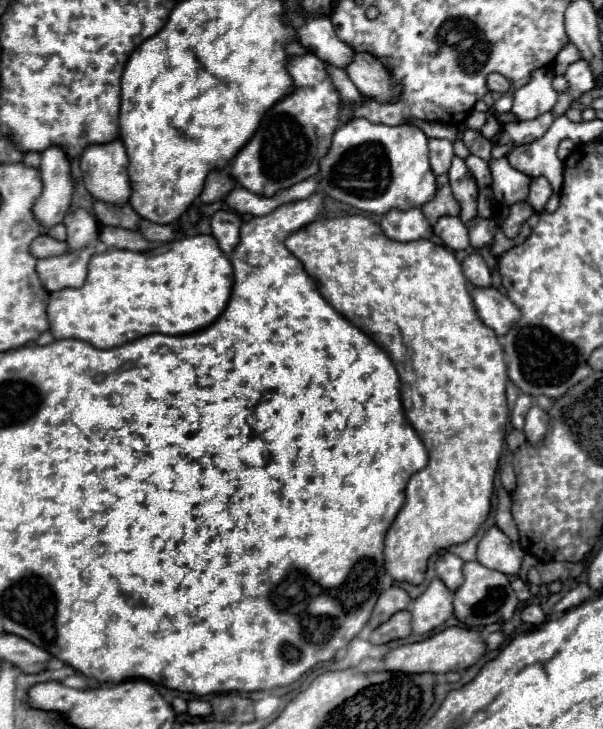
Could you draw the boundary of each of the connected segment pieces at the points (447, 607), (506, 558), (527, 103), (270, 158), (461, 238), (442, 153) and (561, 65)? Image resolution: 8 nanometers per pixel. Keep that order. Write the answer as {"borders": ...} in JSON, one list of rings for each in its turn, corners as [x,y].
{"borders":[[[[435,578],[427,586],[427,590],[413,600],[411,604],[411,626],[413,634],[429,634],[445,624],[445,620],[453,614],[453,594],[447,586]]],[[[493,526],[479,542],[477,560],[487,566],[495,568],[507,576],[517,576],[521,570],[521,560],[525,552],[517,544],[513,544],[497,526]]],[[[539,68],[533,72],[529,84],[515,90],[515,102],[511,108],[511,114],[523,122],[533,120],[549,110],[553,110],[557,102],[557,92],[551,86],[553,70],[551,68]]],[[[315,54],[291,58],[289,74],[296,89],[265,114],[255,136],[233,158],[229,168],[231,178],[239,182],[239,186],[265,198],[315,176],[319,172],[319,160],[329,152],[331,136],[339,126],[341,98],[325,70],[325,62]]],[[[443,216],[433,226],[433,232],[451,250],[465,250],[465,248],[469,248],[469,232],[467,232],[467,226],[461,222],[459,216]]],[[[429,140],[429,158],[431,158],[431,170],[435,176],[447,174],[453,160],[453,144],[449,140]]],[[[567,44],[567,46],[557,54],[557,58],[555,58],[555,62],[553,62],[555,74],[565,74],[567,66],[573,64],[573,62],[575,62],[575,46],[573,46],[573,44]]]]}

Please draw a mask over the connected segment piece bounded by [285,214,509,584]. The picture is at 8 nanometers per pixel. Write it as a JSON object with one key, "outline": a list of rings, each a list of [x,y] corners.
{"outline":[[[359,214],[315,220],[291,234],[285,240],[285,246],[303,262],[323,298],[381,346],[399,372],[405,416],[429,450],[429,464],[411,476],[405,490],[405,506],[385,536],[385,572],[395,582],[421,584],[425,580],[429,556],[453,544],[467,542],[489,516],[493,480],[509,416],[503,348],[499,346],[495,332],[477,318],[467,280],[461,276],[461,264],[453,252],[443,246],[429,240],[407,244],[389,240],[379,224]]]}

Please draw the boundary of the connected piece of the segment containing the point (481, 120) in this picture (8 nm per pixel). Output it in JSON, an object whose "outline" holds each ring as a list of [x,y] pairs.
{"outline":[[[473,110],[473,112],[467,116],[467,126],[469,126],[471,130],[481,130],[481,126],[485,124],[485,120],[487,120],[487,114],[485,114],[485,112]]]}

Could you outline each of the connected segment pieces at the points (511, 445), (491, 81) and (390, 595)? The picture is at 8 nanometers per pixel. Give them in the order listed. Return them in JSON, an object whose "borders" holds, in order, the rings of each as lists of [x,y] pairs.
{"borders":[[[[511,430],[509,432],[509,436],[507,436],[507,448],[511,450],[511,452],[515,452],[521,444],[525,444],[527,440],[525,440],[525,434],[521,432],[521,430]]],[[[491,74],[491,76],[487,78],[487,86],[489,86],[489,90],[501,92],[501,94],[511,90],[511,82],[509,82],[505,76],[501,76],[501,74]]],[[[391,586],[389,590],[385,590],[379,596],[379,600],[375,604],[375,610],[371,614],[371,620],[369,620],[369,628],[377,628],[379,624],[387,622],[395,612],[405,610],[409,604],[411,604],[409,594],[399,586]]]]}

